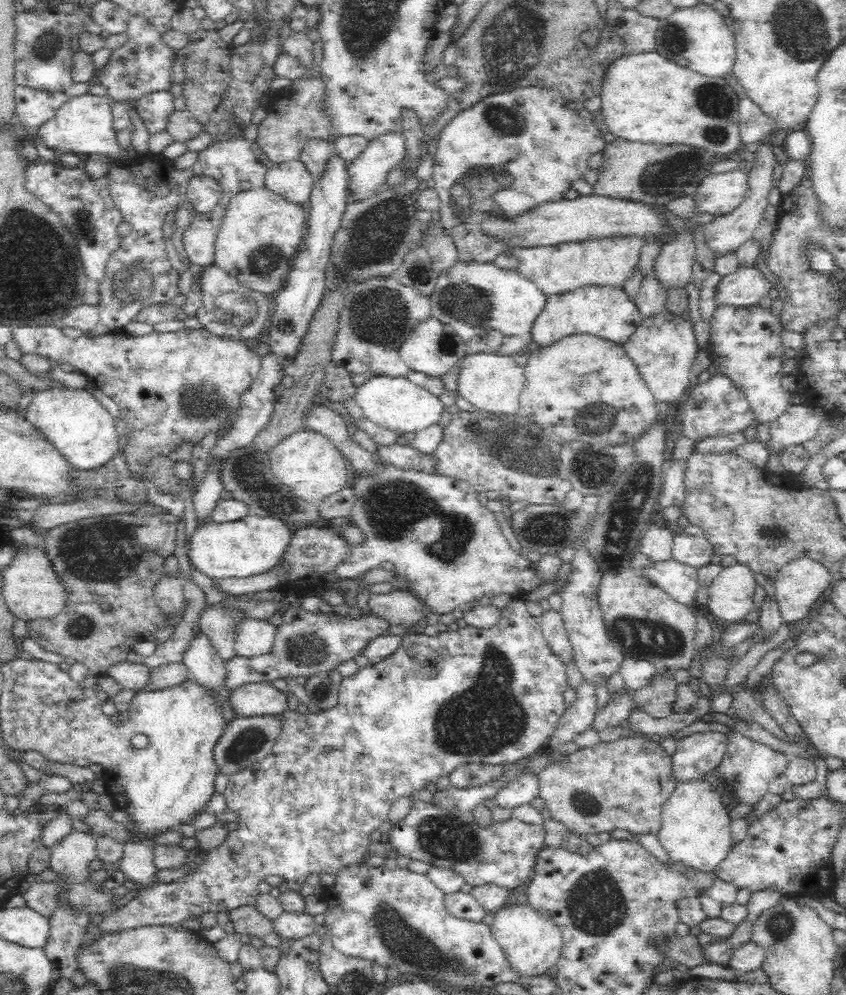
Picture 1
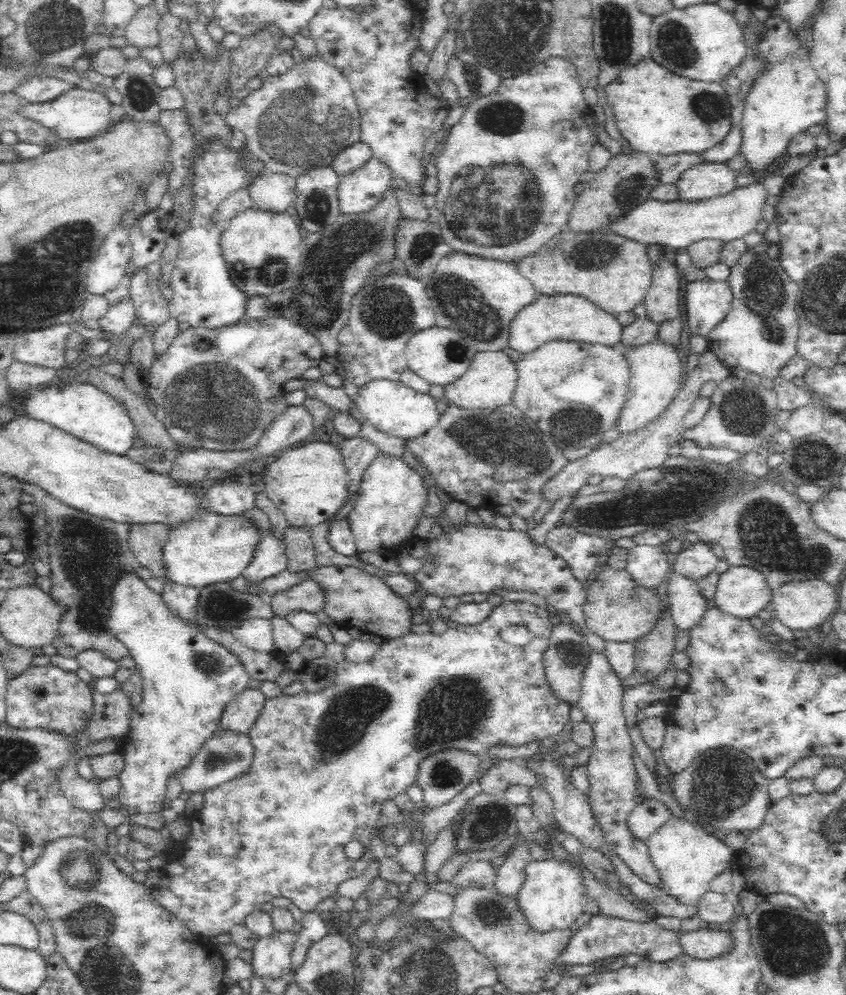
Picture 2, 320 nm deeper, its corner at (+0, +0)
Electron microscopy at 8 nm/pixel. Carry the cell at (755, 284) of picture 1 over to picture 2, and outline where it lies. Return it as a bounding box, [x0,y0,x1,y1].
[685,277,733,338]

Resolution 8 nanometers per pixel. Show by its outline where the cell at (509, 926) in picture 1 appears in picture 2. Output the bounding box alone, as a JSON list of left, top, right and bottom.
[515,858,586,934]

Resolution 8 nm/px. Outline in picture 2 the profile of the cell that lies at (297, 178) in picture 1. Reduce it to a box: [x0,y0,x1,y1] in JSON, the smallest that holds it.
[250,173,296,212]

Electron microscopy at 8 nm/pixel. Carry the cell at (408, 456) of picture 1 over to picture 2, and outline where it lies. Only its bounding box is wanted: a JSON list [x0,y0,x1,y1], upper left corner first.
[338,437,379,506]

